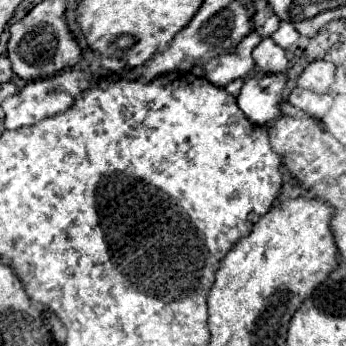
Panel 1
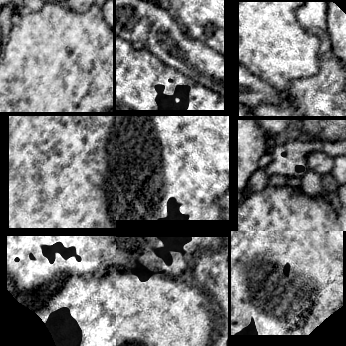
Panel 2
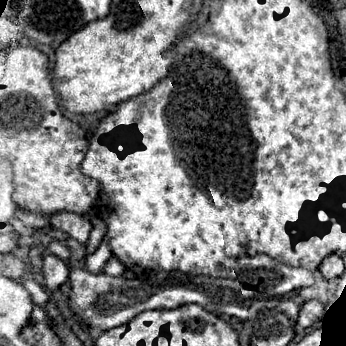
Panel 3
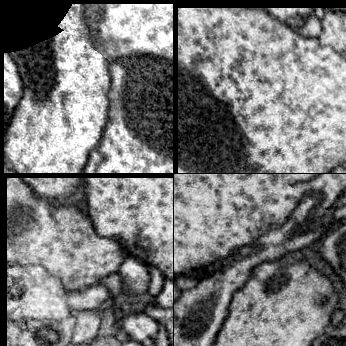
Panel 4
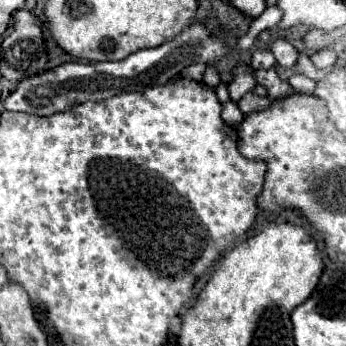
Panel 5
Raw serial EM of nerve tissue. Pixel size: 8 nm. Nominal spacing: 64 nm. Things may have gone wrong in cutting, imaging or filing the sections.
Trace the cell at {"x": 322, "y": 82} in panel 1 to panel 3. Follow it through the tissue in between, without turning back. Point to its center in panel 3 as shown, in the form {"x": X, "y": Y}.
{"x": 5, "y": 243}

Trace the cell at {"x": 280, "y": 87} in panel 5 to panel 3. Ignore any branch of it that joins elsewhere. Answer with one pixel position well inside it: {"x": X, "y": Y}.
{"x": 57, "y": 247}

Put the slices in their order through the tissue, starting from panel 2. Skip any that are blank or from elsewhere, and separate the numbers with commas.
2, 5, 3, 4, 1

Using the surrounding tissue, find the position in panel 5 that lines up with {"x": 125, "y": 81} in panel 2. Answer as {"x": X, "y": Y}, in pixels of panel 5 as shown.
{"x": 82, "y": 142}

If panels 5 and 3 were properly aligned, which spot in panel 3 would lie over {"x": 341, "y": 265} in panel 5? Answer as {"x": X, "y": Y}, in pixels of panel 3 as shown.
{"x": 45, "y": 45}

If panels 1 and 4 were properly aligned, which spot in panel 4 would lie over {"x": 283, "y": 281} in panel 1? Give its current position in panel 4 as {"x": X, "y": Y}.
{"x": 43, "y": 117}

